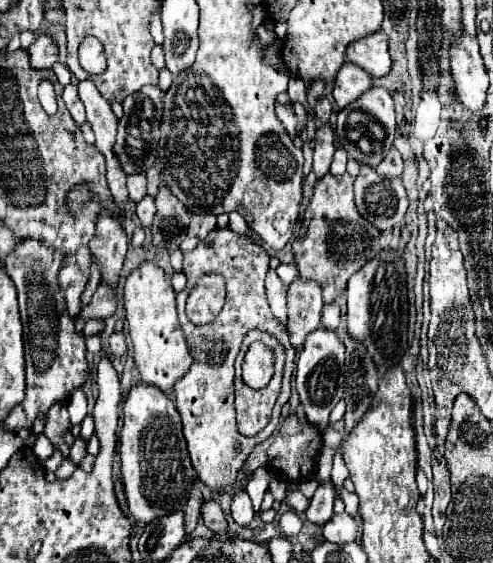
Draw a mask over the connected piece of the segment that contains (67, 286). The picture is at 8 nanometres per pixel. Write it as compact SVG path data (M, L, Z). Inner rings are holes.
M69 263L59 271L59 285L65 291L65 299L67 299L67 307L69 307L71 317L79 315L83 309L81 295L87 287L87 281L89 281L89 275L83 273L79 269L79 265L75 265L75 263Z

